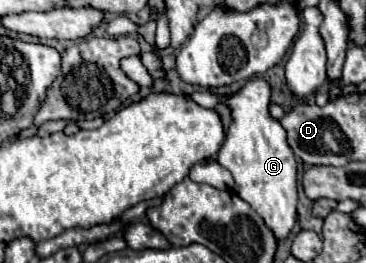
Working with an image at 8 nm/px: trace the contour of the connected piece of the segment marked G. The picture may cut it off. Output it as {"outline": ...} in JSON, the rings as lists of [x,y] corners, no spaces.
{"outline":[[[250,80],[238,94],[230,98],[218,98],[211,91],[192,92],[186,98],[204,108],[213,108],[218,102],[224,102],[232,110],[232,124],[220,148],[218,162],[234,176],[234,192],[252,206],[268,230],[272,230],[274,238],[284,242],[296,224],[296,160],[286,142],[284,128],[268,114],[268,84],[264,80]]]}

